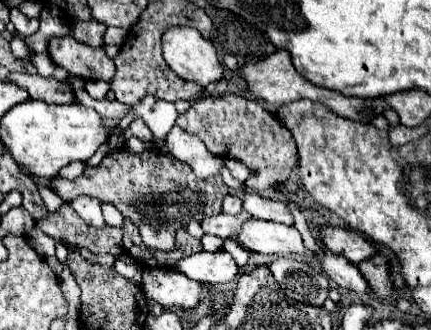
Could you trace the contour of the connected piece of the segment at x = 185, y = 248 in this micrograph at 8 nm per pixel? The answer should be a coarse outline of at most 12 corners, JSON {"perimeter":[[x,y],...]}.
{"perimeter":[[185,229],[175,235],[173,263],[203,251],[199,239]]}

